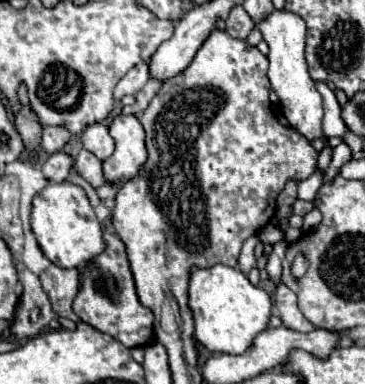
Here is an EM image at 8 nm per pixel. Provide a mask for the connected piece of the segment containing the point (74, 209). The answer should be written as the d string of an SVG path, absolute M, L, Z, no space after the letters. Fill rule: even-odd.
M68 181L50 183L34 197L30 223L42 253L58 267L64 269L80 267L82 263L92 261L106 249L106 241L102 237L102 225L98 223L84 189Z

